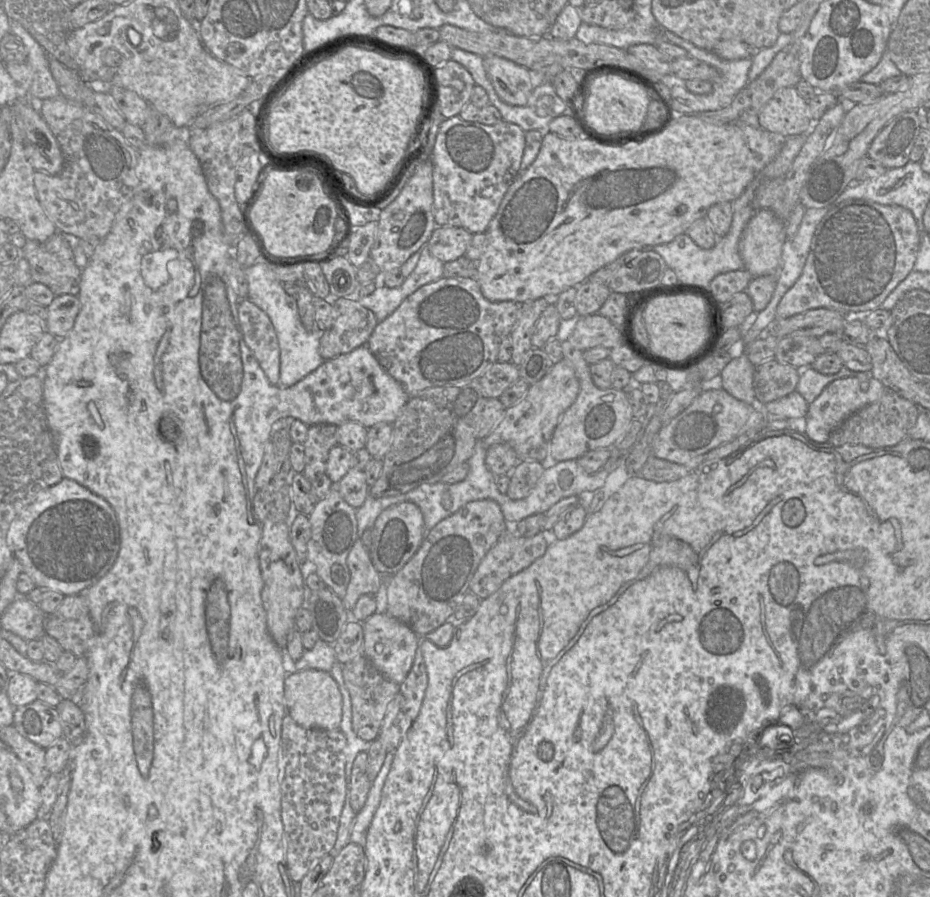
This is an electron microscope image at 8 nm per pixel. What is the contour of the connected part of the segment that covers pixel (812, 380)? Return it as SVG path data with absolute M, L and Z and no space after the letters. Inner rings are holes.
M844 366L835 374L821 374L812 367L806 367L800 371L800 378L796 391L806 400L812 403L831 382L844 377L856 377L861 382L869 382L870 372L852 371Z

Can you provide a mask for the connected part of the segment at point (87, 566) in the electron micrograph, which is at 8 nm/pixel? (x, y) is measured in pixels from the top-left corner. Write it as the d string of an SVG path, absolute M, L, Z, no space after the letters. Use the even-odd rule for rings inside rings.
M62 480L38 492L11 522L7 544L35 586L62 593L64 596L85 591L97 583L114 565L120 549L120 527L112 506L74 480Z

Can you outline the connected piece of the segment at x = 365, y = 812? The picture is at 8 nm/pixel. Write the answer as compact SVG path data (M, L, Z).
M387 752L383 765L372 782L365 805L355 816L351 827L350 842L358 843L364 847L365 835L380 804L382 790L392 767L393 759L394 752Z

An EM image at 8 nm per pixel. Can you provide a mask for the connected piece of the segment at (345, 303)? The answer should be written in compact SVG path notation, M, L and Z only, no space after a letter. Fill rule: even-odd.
M338 298L333 301L333 306L336 310L336 319L330 329L321 333L320 338L319 353L324 360L350 353L356 348L366 345L378 323L375 314L358 301Z

